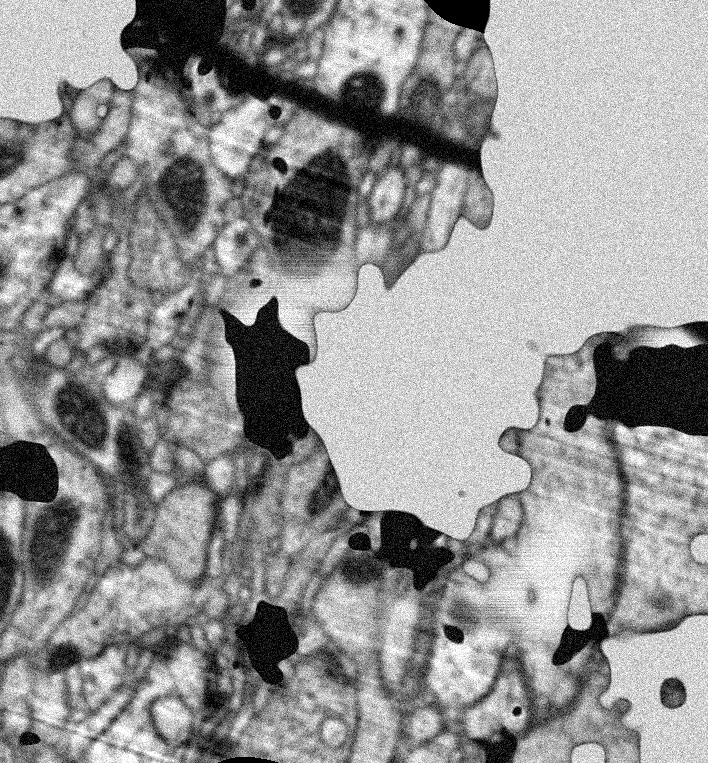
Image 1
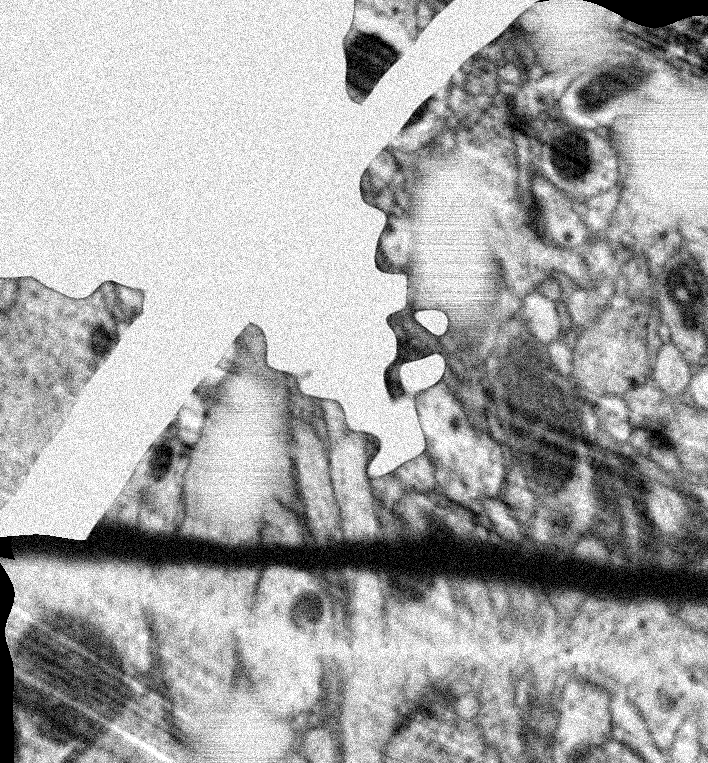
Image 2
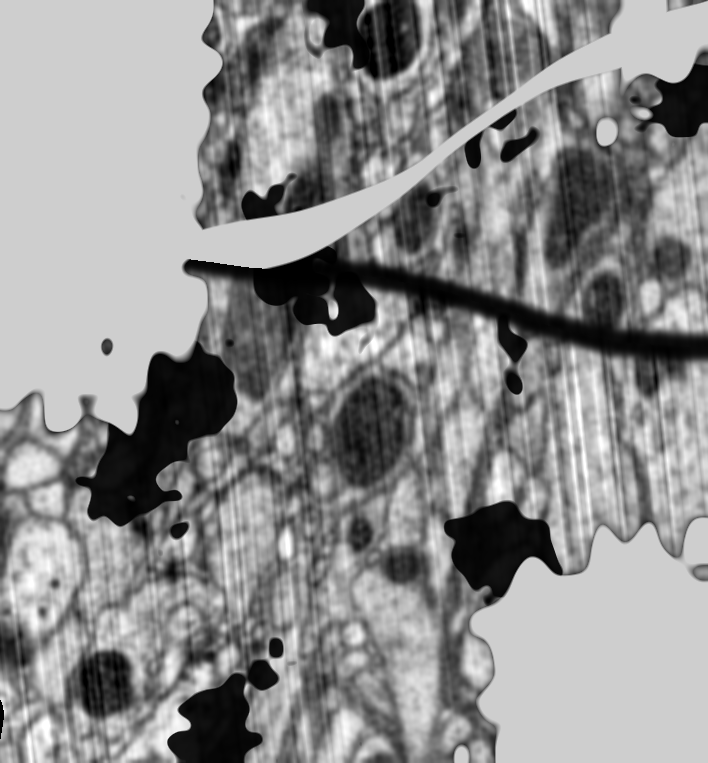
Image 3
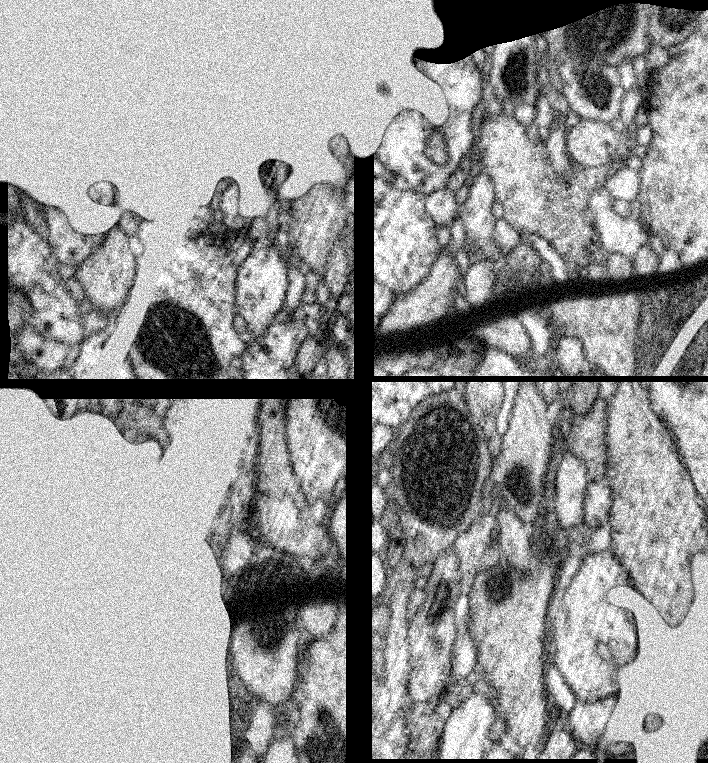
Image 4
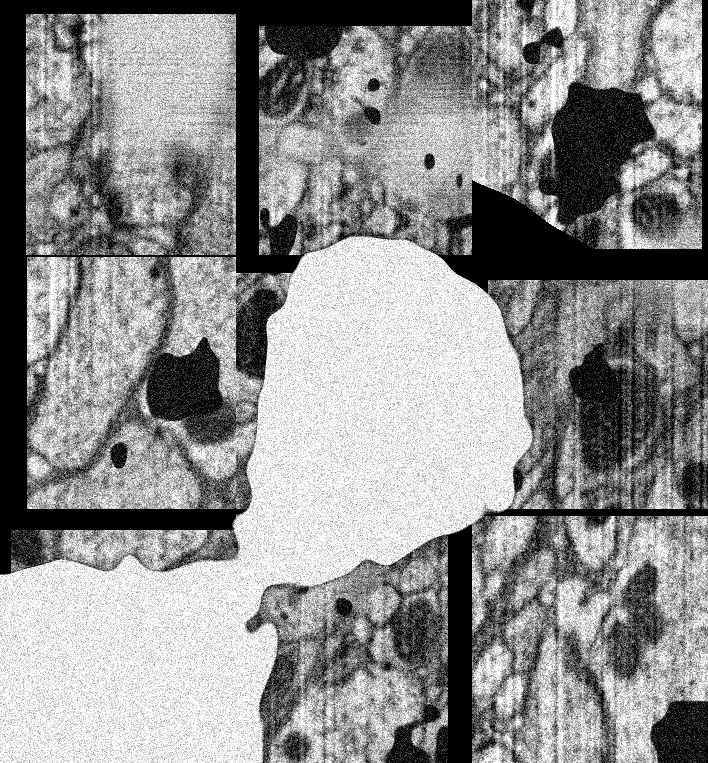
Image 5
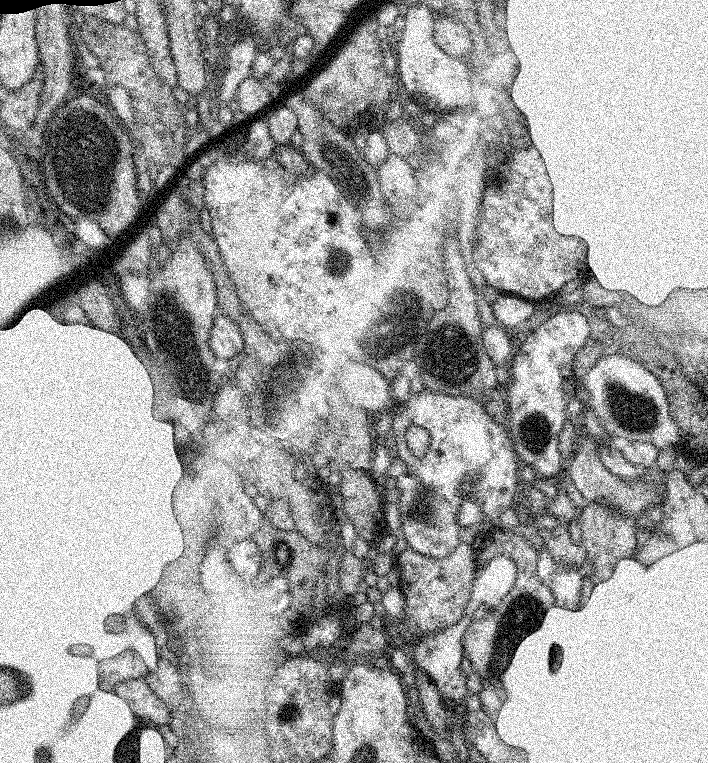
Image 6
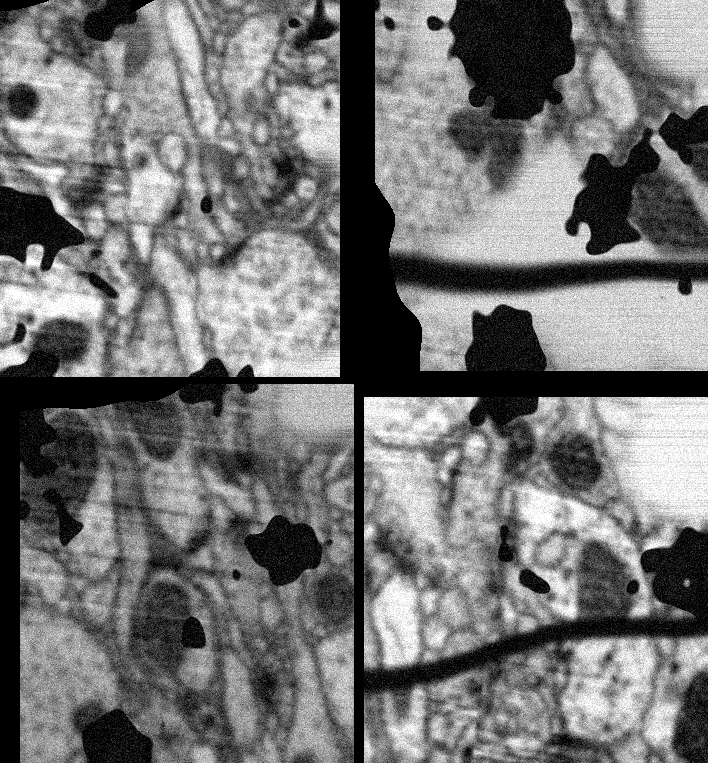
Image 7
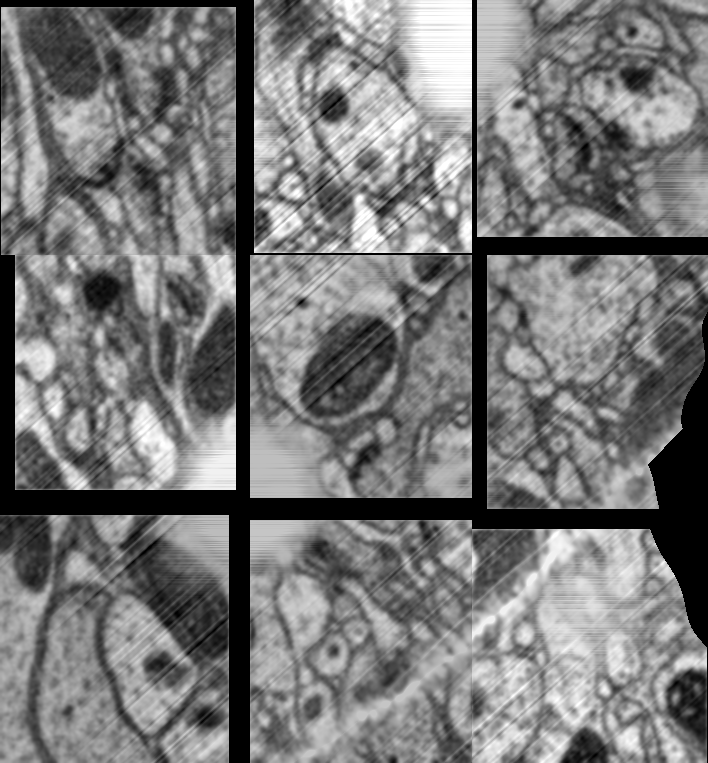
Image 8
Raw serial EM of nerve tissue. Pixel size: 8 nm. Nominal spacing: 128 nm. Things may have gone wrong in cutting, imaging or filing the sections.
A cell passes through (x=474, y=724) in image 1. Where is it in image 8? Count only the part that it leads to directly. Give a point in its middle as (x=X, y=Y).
(x=207, y=732)

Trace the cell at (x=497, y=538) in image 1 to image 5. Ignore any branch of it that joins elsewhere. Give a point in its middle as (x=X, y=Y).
(x=511, y=698)

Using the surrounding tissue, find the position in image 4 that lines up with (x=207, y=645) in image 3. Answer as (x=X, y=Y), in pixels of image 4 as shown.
(x=292, y=315)

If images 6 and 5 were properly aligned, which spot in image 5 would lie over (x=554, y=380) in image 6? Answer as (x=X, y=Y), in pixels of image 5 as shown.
(x=344, y=77)

